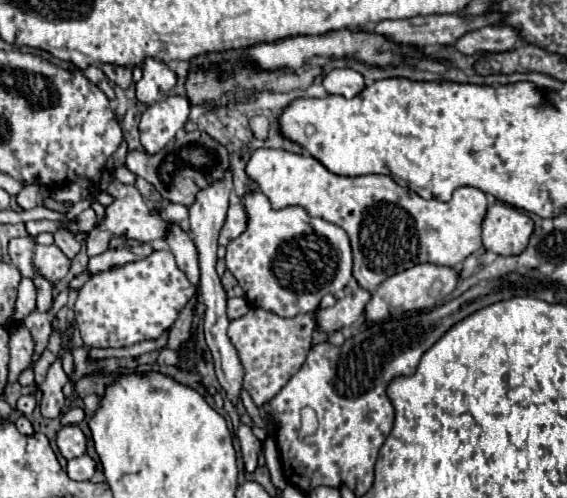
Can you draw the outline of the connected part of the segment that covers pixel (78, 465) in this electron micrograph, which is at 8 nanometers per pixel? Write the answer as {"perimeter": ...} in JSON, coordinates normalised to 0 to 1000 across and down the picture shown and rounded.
{"perimeter":[[[145,914],[145,918],[134,918],[131,926],[120,926],[120,938],[116,938],[120,958],[131,962],[131,966],[155,966],[155,962],[162,962],[166,942],[169,942],[169,930],[155,914]]]}

